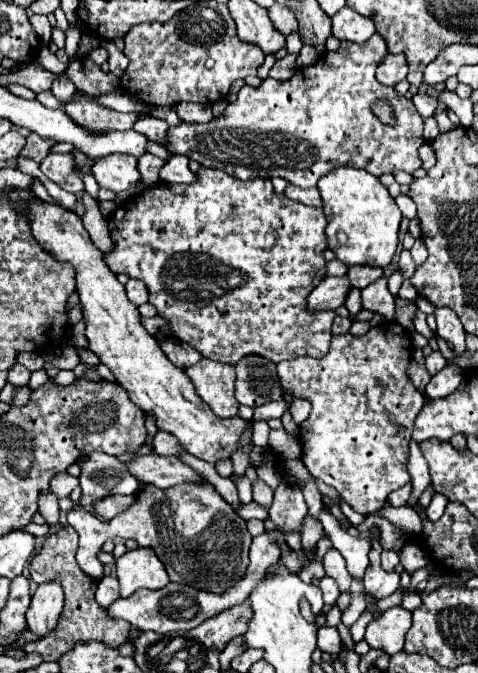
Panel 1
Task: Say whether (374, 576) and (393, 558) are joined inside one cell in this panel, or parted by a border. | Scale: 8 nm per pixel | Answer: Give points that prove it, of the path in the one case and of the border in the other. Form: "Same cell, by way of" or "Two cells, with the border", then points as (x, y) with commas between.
Two cells, with the border (383, 549), (383, 551), (381, 551), (381, 565), (385, 568), (385, 571), (395, 570)

